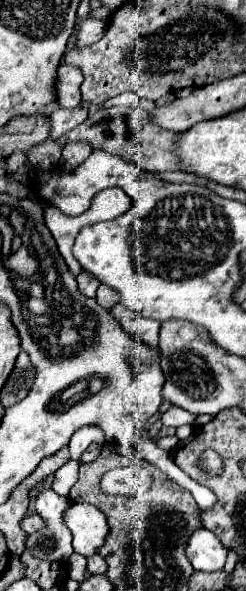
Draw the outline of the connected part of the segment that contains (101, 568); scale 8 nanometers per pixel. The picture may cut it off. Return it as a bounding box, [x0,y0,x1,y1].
[88,555,106,575]

